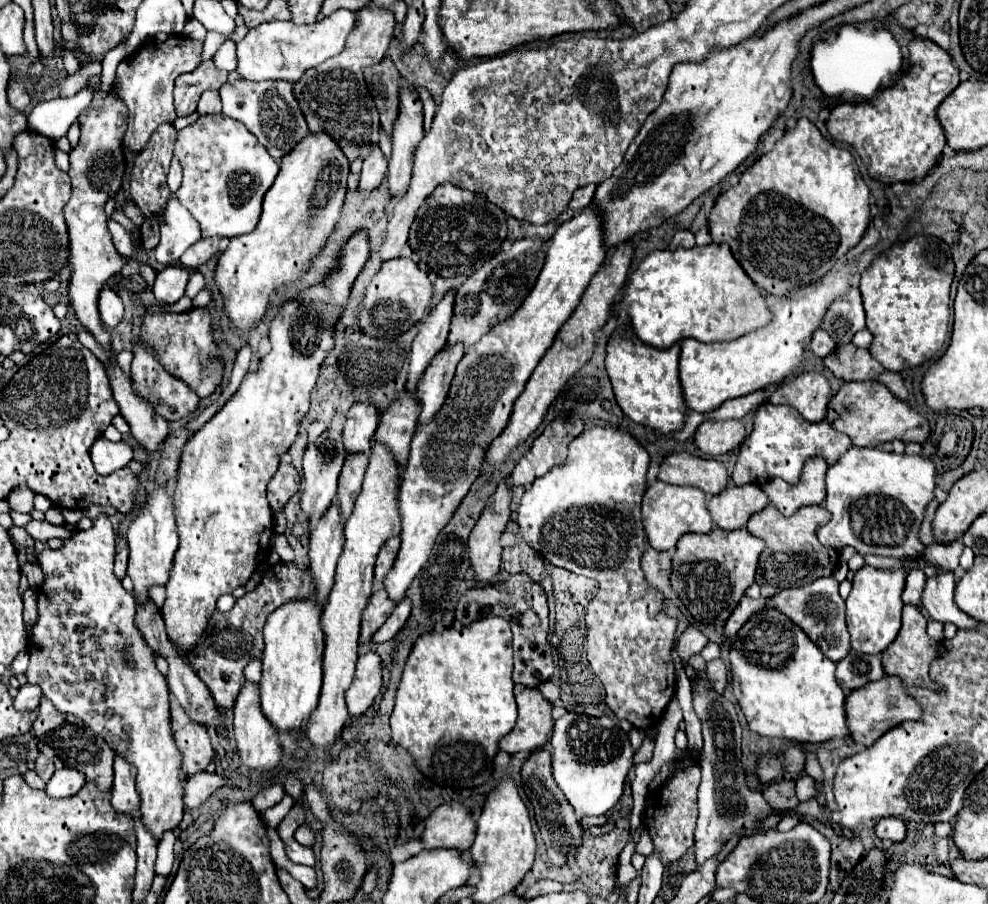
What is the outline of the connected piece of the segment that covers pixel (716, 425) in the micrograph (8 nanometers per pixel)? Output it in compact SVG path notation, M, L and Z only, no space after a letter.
M706 420L696 428L694 444L706 456L722 456L736 450L746 436L746 430L740 420L724 420L712 422Z

